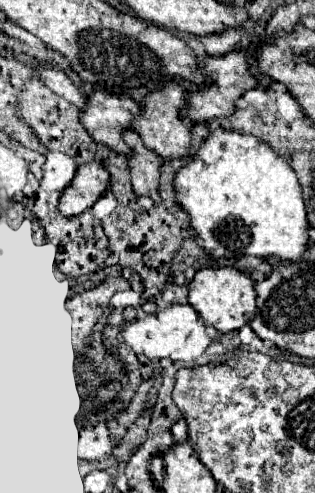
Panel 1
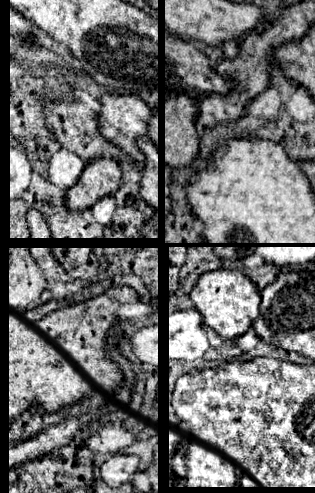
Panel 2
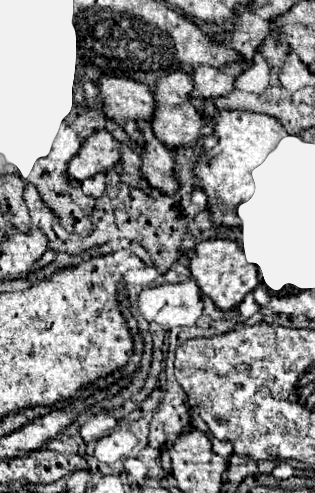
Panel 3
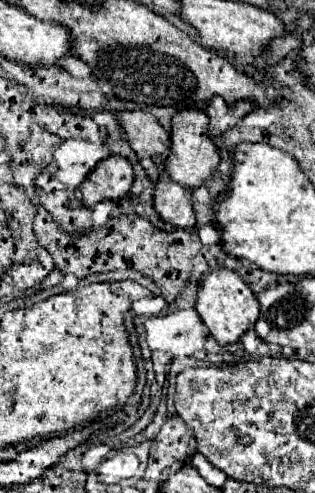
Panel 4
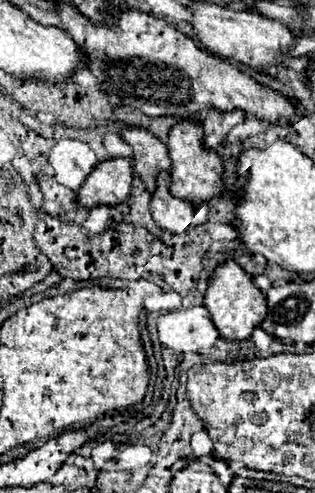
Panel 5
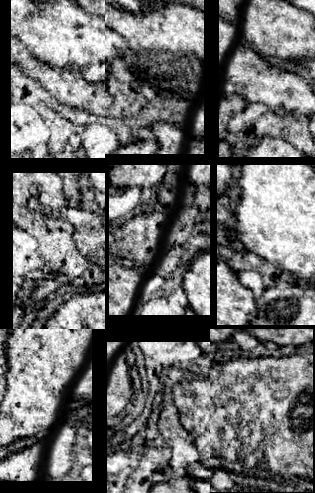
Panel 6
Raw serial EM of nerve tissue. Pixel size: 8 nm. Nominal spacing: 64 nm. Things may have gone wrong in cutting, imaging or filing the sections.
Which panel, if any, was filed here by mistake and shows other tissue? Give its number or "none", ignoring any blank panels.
none

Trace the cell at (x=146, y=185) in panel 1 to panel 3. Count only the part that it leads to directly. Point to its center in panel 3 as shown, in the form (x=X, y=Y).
(x=157, y=158)

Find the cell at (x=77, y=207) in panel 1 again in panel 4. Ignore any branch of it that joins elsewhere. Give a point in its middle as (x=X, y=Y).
(x=112, y=180)

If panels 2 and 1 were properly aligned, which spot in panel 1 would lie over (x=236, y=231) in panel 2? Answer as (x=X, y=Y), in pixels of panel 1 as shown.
(x=234, y=229)

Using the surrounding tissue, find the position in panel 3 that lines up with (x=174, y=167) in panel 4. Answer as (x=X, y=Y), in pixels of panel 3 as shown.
(x=168, y=138)

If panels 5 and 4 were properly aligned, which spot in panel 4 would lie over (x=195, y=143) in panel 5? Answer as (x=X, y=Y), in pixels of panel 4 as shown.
(x=202, y=138)

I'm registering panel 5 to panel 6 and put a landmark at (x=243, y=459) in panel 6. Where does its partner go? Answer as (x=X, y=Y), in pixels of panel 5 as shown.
(x=268, y=458)

